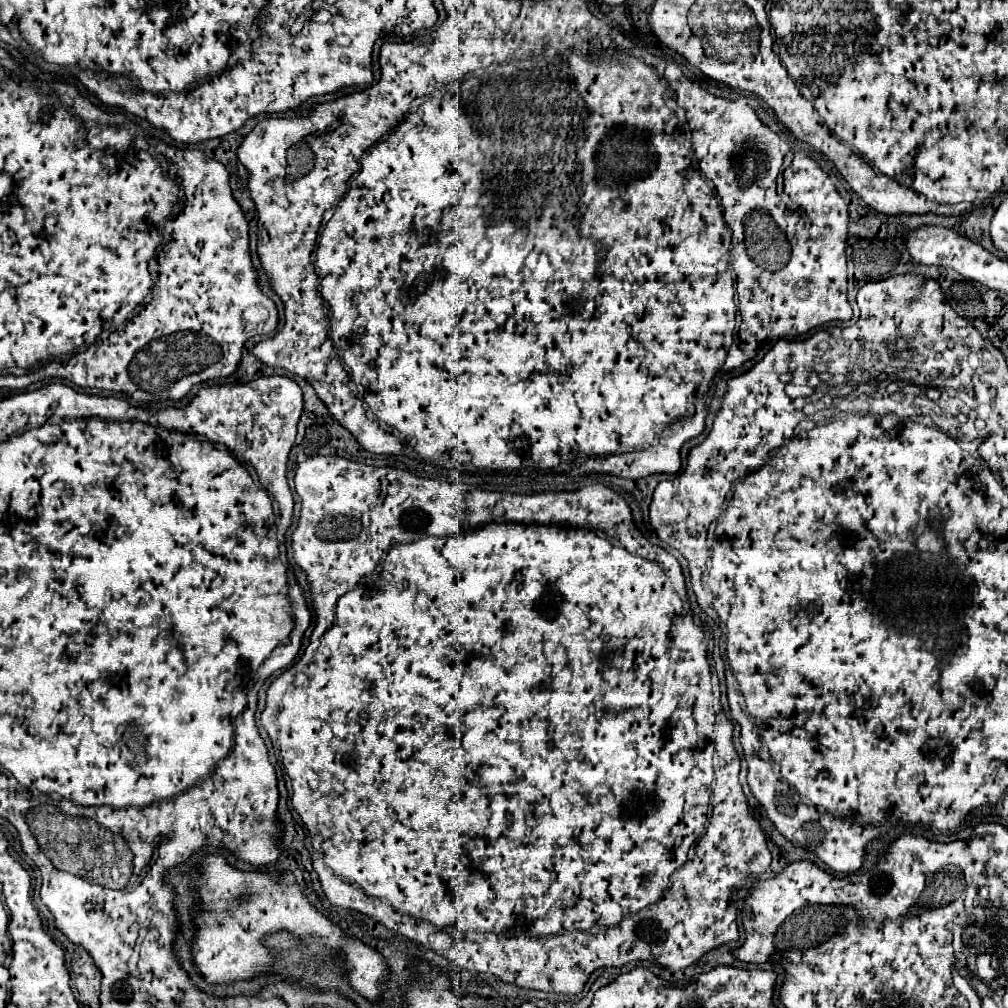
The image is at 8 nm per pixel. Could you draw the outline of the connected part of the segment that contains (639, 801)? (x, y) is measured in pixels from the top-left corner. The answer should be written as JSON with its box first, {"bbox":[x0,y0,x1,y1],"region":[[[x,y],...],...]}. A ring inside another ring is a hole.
{"bbox":[260,456,770,996],"region":[[[336,456],[304,460],[296,468],[294,482],[296,482],[296,494],[300,496],[300,518],[298,518],[296,530],[292,532],[292,550],[294,550],[296,564],[308,578],[308,586],[310,586],[308,600],[316,614],[314,630],[310,634],[310,644],[306,646],[300,666],[304,666],[312,658],[318,646],[318,640],[320,640],[320,646],[312,662],[300,674],[296,674],[296,678],[292,670],[286,670],[270,684],[270,688],[266,690],[266,708],[262,712],[260,722],[272,740],[274,753],[279,761],[282,754],[282,764],[286,768],[286,774],[290,778],[290,788],[292,788],[292,798],[290,798],[292,808],[298,812],[298,816],[306,824],[310,838],[314,842],[314,848],[322,850],[322,854],[312,852],[312,862],[314,862],[314,870],[320,876],[326,898],[334,906],[366,914],[368,918],[384,924],[396,934],[402,934],[426,948],[430,948],[428,928],[430,928],[430,934],[436,934],[438,930],[446,931],[451,935],[452,944],[450,948],[444,948],[438,954],[448,958],[462,970],[488,972],[498,976],[502,982],[512,982],[522,988],[564,994],[564,996],[580,994],[584,990],[584,984],[588,982],[588,976],[594,970],[620,968],[628,962],[652,960],[670,972],[678,972],[698,962],[708,950],[726,942],[736,942],[738,926],[734,892],[742,888],[750,878],[764,874],[764,870],[770,866],[770,850],[766,846],[764,832],[758,820],[752,816],[748,800],[738,782],[740,758],[736,754],[734,740],[732,740],[734,726],[724,716],[720,703],[721,691],[712,653],[715,646],[715,633],[718,635],[720,632],[720,639],[721,631],[725,628],[719,626],[718,622],[711,617],[711,622],[703,622],[700,616],[693,615],[691,607],[691,614],[684,612],[684,602],[678,593],[686,593],[686,591],[677,591],[666,574],[672,570],[676,572],[674,576],[680,578],[678,562],[672,560],[670,558],[672,554],[668,554],[664,548],[654,548],[640,534],[640,530],[636,528],[632,520],[631,509],[620,494],[616,494],[612,488],[602,484],[584,486],[574,492],[518,494],[494,491],[494,494],[490,494],[474,488],[472,484],[460,481],[450,483],[432,480],[432,478],[418,478],[400,468],[388,468],[388,466],[374,468],[374,466],[366,466],[366,464],[360,464],[348,458],[336,458]],[[533,524],[540,526],[540,530],[534,530]],[[551,527],[555,527],[558,531],[550,532]],[[382,554],[386,554],[386,558],[380,570],[376,572],[376,580],[358,584],[362,576],[374,572]],[[694,842],[696,853],[692,859],[688,859],[687,856],[686,861],[686,854],[692,846],[695,851]],[[324,862],[348,882],[344,882],[342,878],[336,878],[336,874],[332,874],[332,870],[328,870]],[[378,898],[386,900],[390,906],[386,902],[380,902]],[[592,928],[602,928],[602,931],[568,932],[562,936],[554,936],[564,930],[592,930]]]}

